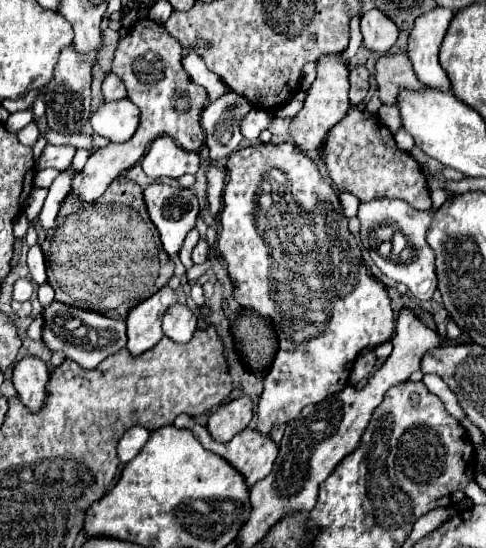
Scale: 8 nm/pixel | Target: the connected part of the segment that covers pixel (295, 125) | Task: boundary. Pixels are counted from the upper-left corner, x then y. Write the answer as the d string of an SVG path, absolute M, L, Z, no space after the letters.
M324 54L316 62L318 62L318 66L316 66L318 74L316 74L316 80L312 82L310 90L306 92L304 108L290 122L292 142L300 150L308 150L308 152L320 150L330 128L334 124L338 124L344 118L346 110L350 108L350 102L348 102L348 88L350 88L348 66L346 66L346 60L342 58L342 54Z

